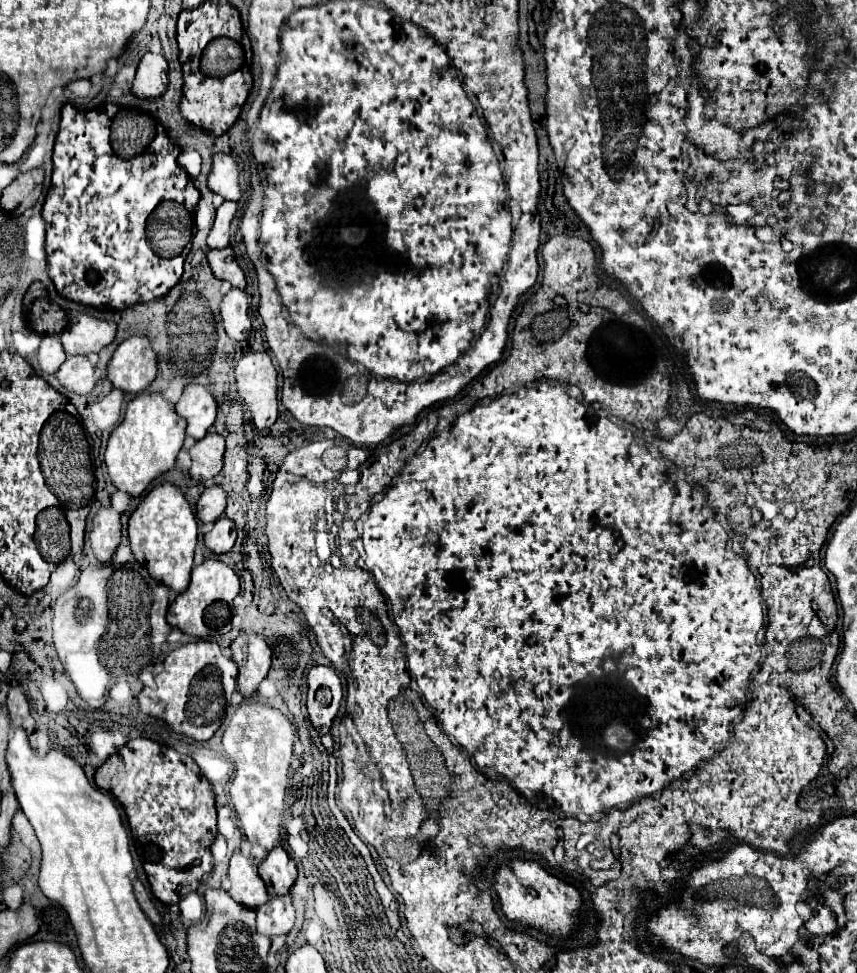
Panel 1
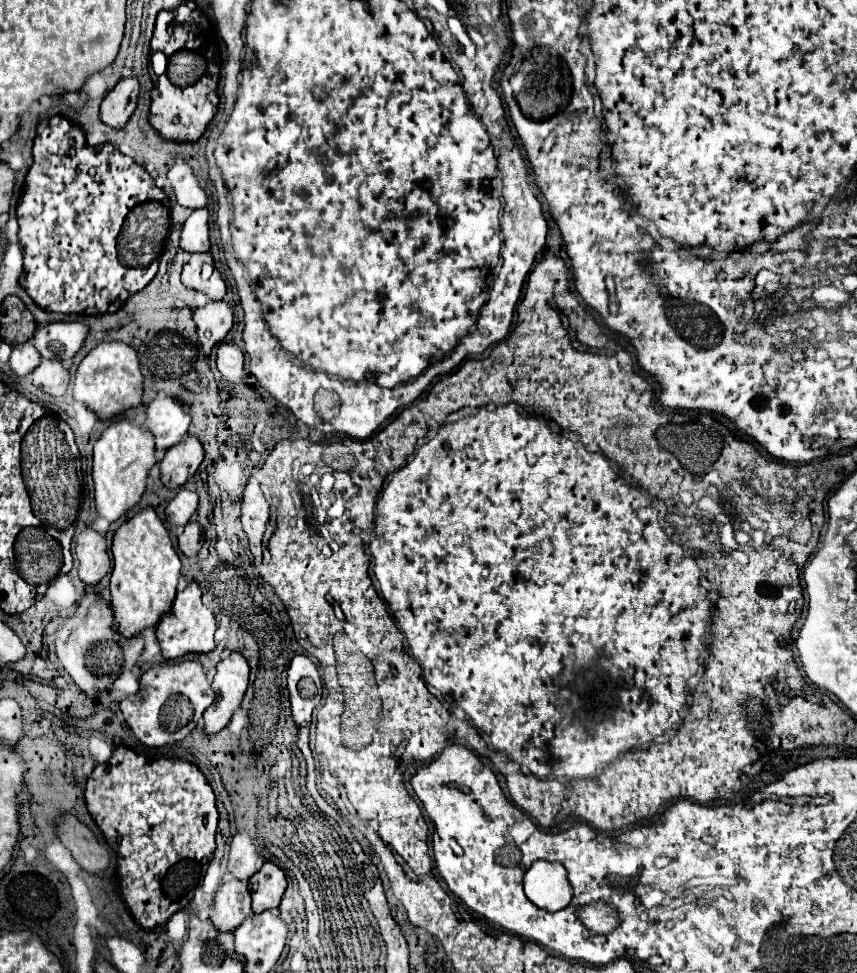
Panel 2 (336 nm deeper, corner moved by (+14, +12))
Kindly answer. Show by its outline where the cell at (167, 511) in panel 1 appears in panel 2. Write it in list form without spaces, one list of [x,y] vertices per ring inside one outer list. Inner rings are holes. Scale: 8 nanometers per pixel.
[[[153,508],[141,510],[125,522],[113,538],[113,572],[111,572],[111,608],[113,628],[125,638],[133,638],[171,614],[177,582],[181,576],[181,560],[173,548],[167,528]]]

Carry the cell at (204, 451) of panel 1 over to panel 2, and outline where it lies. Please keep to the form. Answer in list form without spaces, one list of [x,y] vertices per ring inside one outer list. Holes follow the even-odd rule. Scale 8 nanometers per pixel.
[[[187,436],[185,442],[169,448],[165,452],[165,458],[161,460],[161,482],[165,486],[173,486],[169,480],[175,470],[185,468],[187,474],[195,474],[199,464],[203,462],[203,446],[195,436]]]

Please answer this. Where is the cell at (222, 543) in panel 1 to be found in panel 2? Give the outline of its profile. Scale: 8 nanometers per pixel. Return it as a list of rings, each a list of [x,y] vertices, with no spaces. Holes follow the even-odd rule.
[[[189,522],[185,526],[185,530],[181,532],[181,536],[177,538],[177,546],[185,556],[197,556],[203,544],[203,530],[199,522]]]

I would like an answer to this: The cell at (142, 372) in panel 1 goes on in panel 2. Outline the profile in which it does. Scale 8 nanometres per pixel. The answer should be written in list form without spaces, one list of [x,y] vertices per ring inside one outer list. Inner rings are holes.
[[[91,350],[77,366],[75,382],[73,382],[73,398],[77,402],[83,402],[89,410],[93,410],[99,420],[111,420],[113,416],[119,416],[125,410],[139,406],[141,396],[143,396],[143,374],[139,370],[139,362],[137,362],[137,372],[127,370],[123,366],[123,360],[117,360],[117,364],[99,368],[99,366],[93,366],[93,350]]]

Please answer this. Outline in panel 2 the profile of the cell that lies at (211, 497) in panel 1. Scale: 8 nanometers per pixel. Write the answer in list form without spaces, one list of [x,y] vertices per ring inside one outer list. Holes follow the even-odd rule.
[[[185,488],[179,490],[177,496],[165,508],[167,522],[171,526],[185,526],[195,516],[197,504],[199,504],[199,498],[197,498],[195,492],[189,492]]]

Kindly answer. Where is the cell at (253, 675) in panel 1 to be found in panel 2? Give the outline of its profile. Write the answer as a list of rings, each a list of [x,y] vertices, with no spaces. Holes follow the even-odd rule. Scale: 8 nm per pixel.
[[[233,652],[219,662],[215,680],[211,684],[215,692],[215,704],[209,706],[203,716],[203,732],[207,736],[219,734],[229,724],[231,716],[235,714],[235,710],[243,700],[247,682],[249,682],[249,666],[239,652]]]

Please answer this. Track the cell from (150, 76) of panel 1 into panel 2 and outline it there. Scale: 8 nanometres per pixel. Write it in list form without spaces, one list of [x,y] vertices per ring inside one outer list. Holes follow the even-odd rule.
[[[135,78],[121,80],[101,102],[101,120],[111,128],[123,128],[131,118],[139,96],[139,82]]]

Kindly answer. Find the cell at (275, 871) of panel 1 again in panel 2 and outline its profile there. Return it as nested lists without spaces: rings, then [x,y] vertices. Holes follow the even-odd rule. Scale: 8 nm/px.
[[[265,862],[263,868],[249,878],[249,892],[253,898],[253,912],[265,912],[269,908],[277,908],[281,904],[281,896],[287,888],[287,880],[283,870],[275,864]]]

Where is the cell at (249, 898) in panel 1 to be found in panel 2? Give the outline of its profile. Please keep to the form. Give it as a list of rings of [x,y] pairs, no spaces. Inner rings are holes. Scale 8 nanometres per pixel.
[[[239,880],[221,884],[213,908],[213,926],[219,932],[233,932],[251,914],[251,896],[247,884],[241,884]]]

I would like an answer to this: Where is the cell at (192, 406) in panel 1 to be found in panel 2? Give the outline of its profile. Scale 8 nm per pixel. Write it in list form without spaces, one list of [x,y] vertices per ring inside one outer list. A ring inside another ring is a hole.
[[[157,398],[149,404],[143,426],[155,436],[155,448],[167,450],[185,438],[189,422],[187,406],[179,404],[175,398]]]

